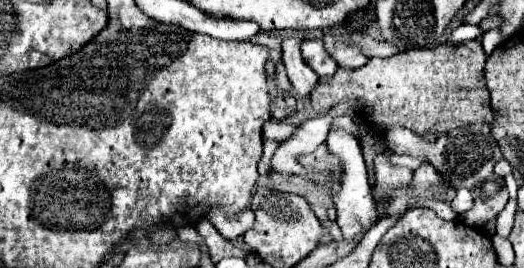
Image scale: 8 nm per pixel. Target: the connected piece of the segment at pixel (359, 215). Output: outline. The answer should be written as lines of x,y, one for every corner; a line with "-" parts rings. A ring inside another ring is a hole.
345,130
329,132
325,144
327,144
329,152
339,156
341,166
343,166
341,188
339,188
339,194
335,198
335,204
337,204
337,224
339,224
345,240
359,240
379,220
377,218
377,210
375,210
375,202
373,202
373,196
371,196
371,186
369,186
369,180
367,180
367,170
365,170
361,146
359,146
357,138
353,134
345,132

